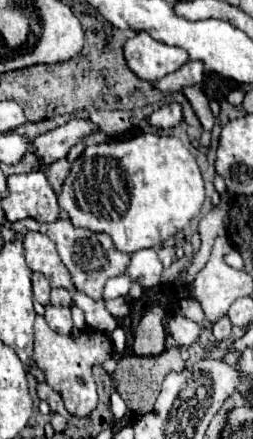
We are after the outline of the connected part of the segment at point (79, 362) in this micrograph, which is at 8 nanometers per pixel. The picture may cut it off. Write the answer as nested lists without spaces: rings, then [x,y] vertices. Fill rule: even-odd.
[[[43,317],[35,319],[35,353],[33,359],[41,371],[47,375],[47,385],[55,389],[63,401],[65,409],[75,417],[85,417],[97,407],[97,387],[91,377],[93,363],[103,363],[105,359],[113,357],[111,339],[103,331],[83,329],[77,337],[59,335],[51,331]]]

